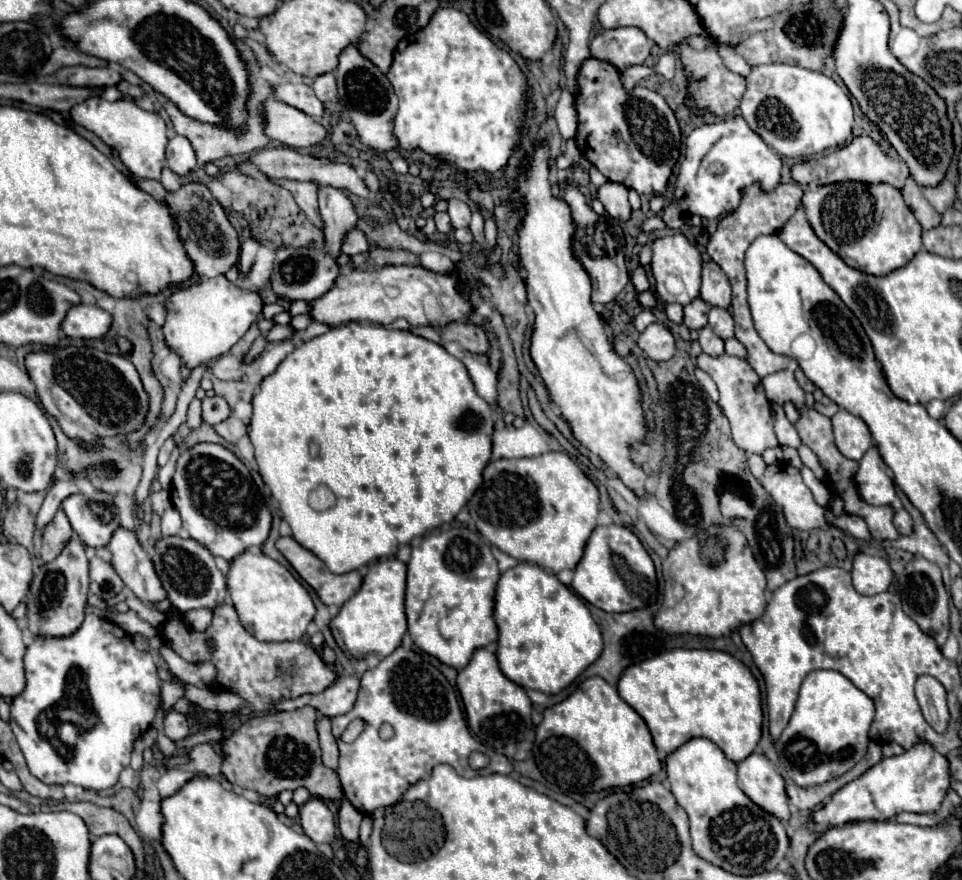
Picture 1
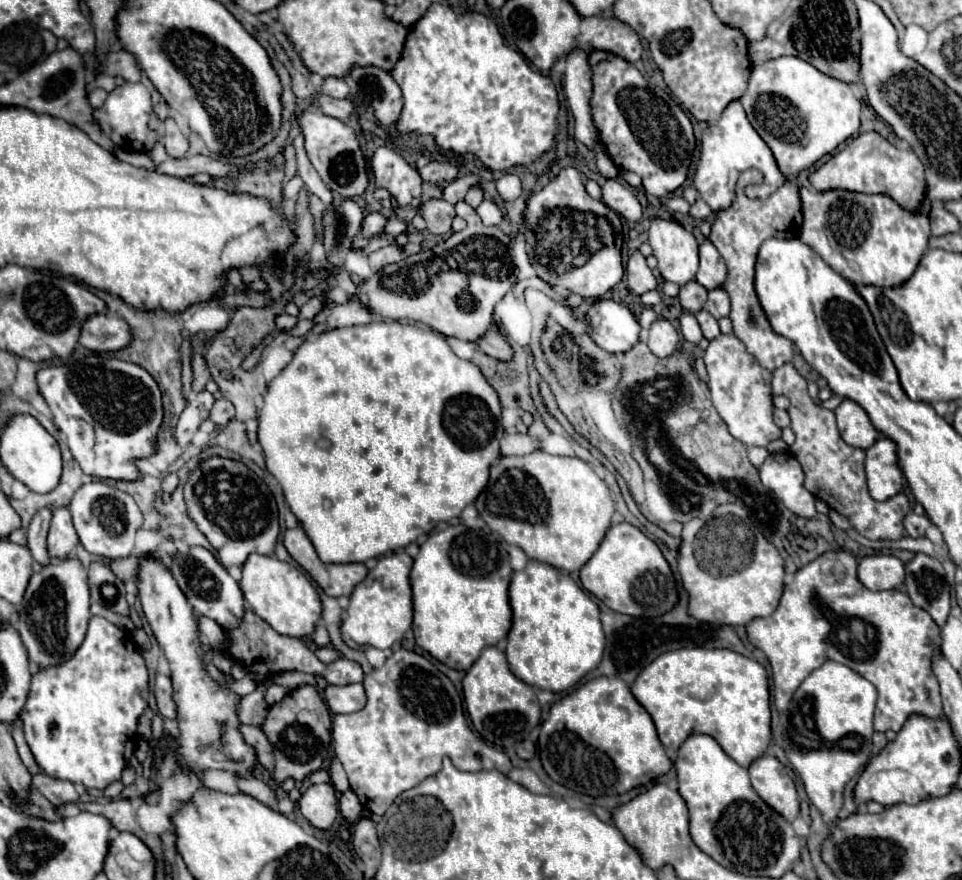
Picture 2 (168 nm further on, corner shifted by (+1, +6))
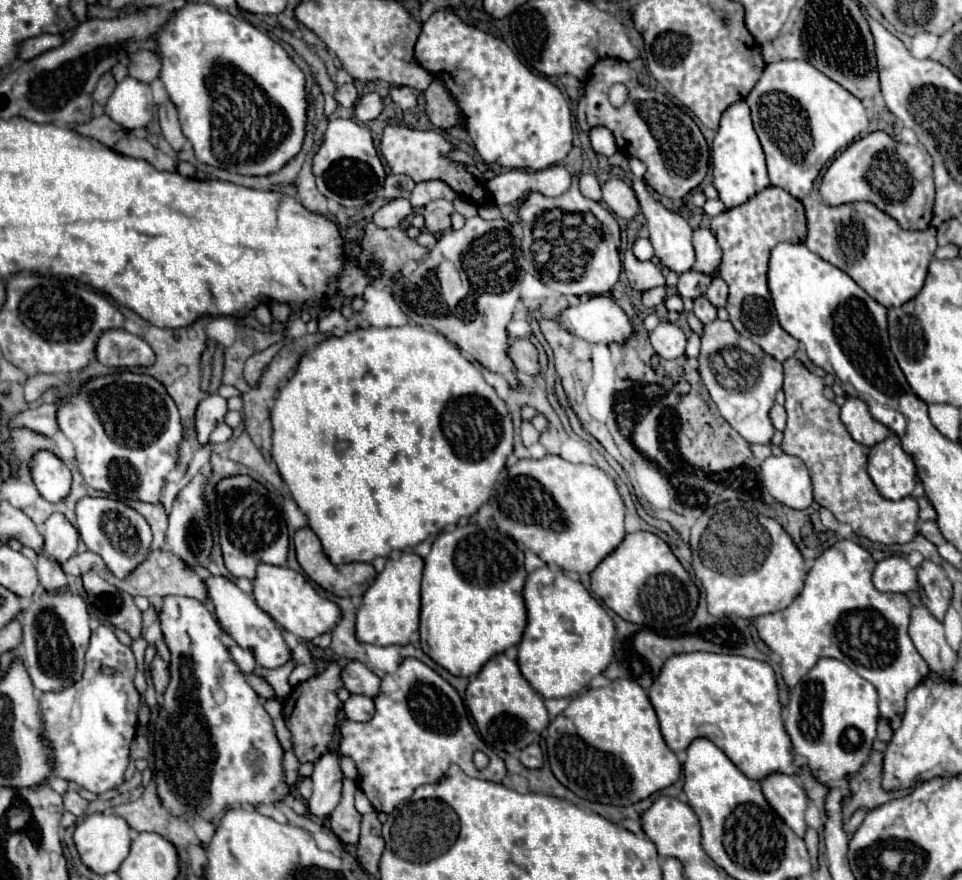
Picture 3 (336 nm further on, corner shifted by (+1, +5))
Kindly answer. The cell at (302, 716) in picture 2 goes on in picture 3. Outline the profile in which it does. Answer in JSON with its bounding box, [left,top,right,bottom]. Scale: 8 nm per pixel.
[283,661,341,763]

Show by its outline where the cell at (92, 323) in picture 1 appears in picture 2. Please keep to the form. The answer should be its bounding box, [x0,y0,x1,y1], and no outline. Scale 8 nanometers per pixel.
[81,314,133,352]

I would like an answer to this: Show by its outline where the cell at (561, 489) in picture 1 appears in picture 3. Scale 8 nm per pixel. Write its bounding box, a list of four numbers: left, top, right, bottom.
[489,455,625,573]

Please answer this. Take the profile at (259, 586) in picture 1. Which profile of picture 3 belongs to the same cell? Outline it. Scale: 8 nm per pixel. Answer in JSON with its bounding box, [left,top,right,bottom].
[253,563,341,641]

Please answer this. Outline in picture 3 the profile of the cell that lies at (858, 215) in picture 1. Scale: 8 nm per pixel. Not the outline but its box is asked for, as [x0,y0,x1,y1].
[803,197,937,307]

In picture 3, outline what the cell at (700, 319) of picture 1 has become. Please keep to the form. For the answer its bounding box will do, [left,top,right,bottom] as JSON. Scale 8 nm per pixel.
[677,271,711,299]

